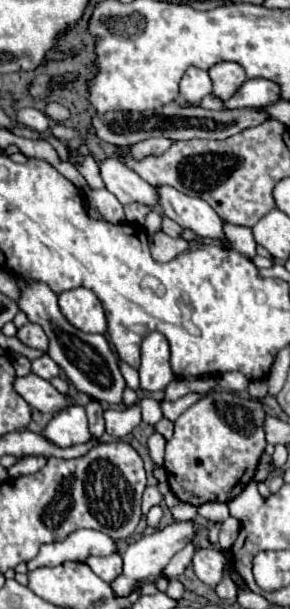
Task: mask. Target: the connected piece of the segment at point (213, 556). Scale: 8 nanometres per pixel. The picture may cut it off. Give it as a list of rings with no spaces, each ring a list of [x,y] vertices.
[[[200,548],[198,554],[194,554],[194,558],[192,558],[192,568],[194,568],[196,576],[198,576],[202,582],[206,582],[208,586],[212,586],[212,588],[218,586],[218,582],[222,582],[224,572],[230,572],[230,578],[232,578],[232,582],[236,584],[238,590],[246,588],[246,584],[244,584],[244,580],[240,578],[240,574],[238,574],[234,568],[230,568],[228,558],[226,558],[220,550]]]

